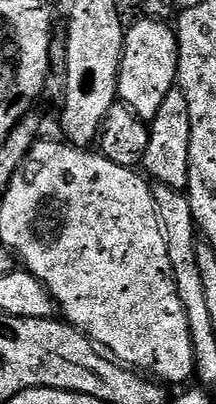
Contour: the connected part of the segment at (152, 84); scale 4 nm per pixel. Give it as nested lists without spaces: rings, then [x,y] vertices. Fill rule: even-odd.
[[[145,16],[134,26],[130,25],[125,32],[125,47],[121,57],[121,71],[117,81],[117,97],[130,106],[144,122],[152,123],[163,104],[167,92],[178,85],[177,69],[179,68],[179,48],[177,31],[165,20]]]

